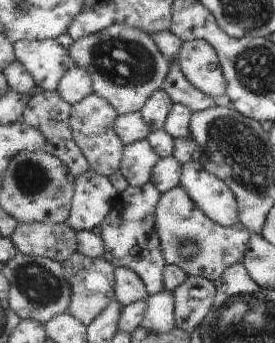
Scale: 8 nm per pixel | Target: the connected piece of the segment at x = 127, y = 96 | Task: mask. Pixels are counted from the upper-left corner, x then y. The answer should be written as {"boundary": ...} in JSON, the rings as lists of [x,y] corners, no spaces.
{"boundary":[[[116,24],[82,40],[75,40],[69,49],[77,65],[87,67],[91,72],[95,93],[108,99],[121,115],[144,110],[148,100],[165,88],[171,73],[171,61],[152,35],[130,24]]]}

